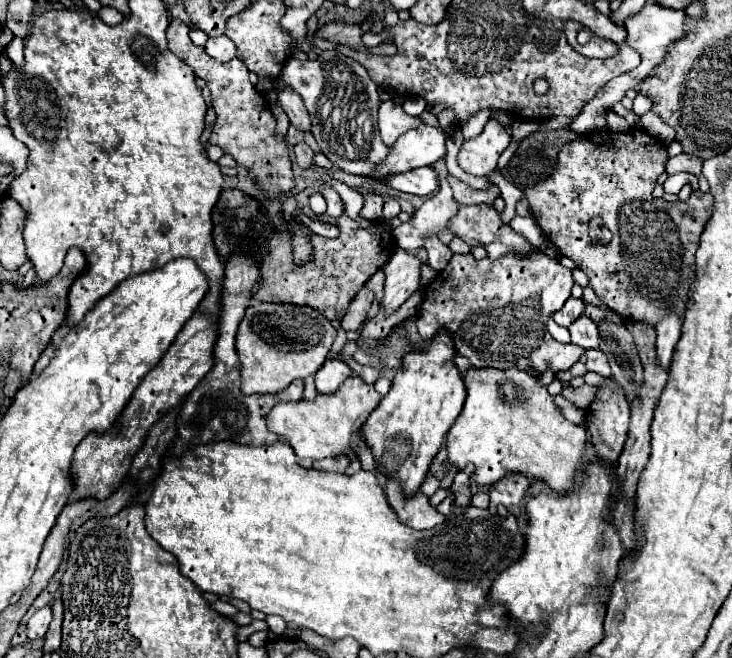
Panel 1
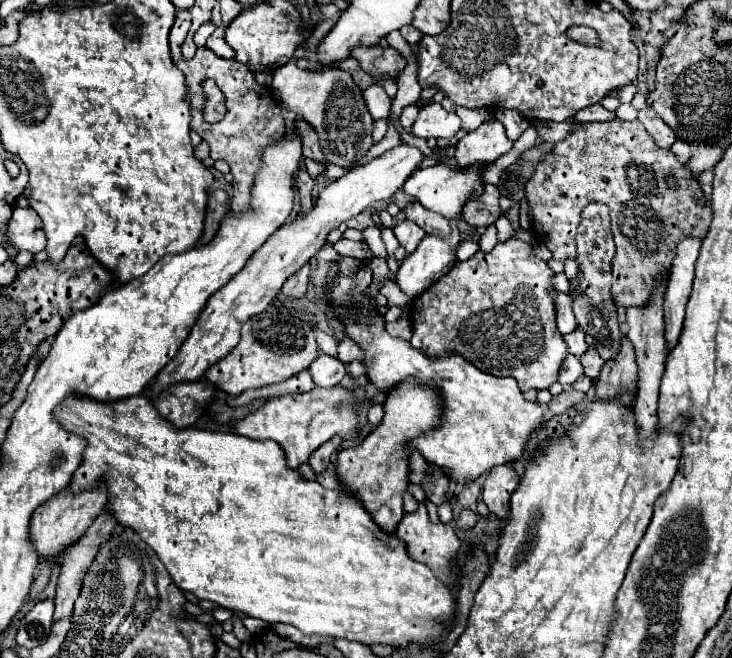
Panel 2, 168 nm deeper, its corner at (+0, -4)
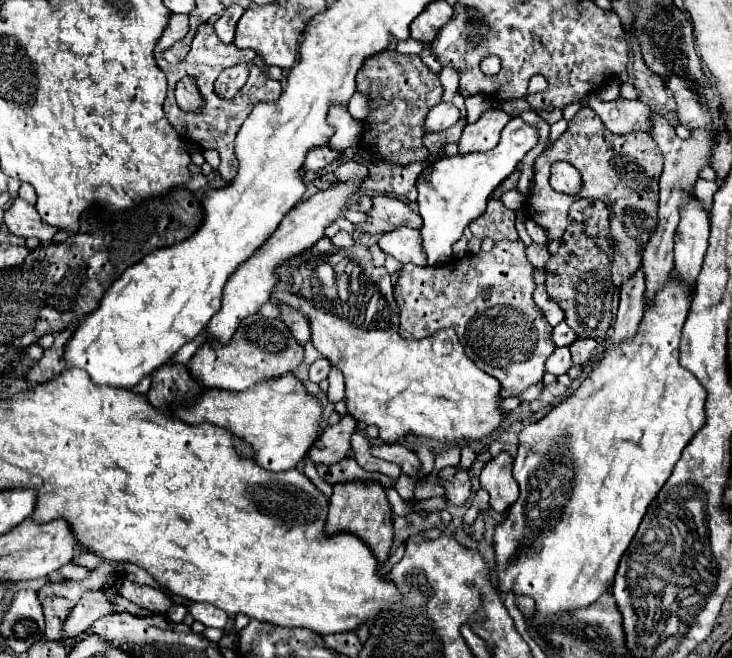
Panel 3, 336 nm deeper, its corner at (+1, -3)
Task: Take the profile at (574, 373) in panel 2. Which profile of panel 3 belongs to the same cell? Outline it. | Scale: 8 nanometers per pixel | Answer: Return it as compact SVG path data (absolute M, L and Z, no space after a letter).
M564 346L564 348L556 348L552 352L552 356L546 360L546 372L552 372L552 374L566 374L566 370L572 366L572 358L570 358L570 350Z

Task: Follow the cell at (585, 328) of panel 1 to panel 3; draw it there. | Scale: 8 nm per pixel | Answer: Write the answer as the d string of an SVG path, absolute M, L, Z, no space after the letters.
M560 322L558 326L554 326L552 330L552 342L556 346L570 346L570 342L574 342L574 330L566 324L566 322Z

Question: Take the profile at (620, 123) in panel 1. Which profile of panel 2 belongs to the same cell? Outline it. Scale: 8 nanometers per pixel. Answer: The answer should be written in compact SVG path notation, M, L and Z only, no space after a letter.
M595 103L595 105L589 105L585 109L581 109L575 119L579 119L581 123L587 123L587 121L609 121L609 119L615 119L615 113L607 111L601 103Z

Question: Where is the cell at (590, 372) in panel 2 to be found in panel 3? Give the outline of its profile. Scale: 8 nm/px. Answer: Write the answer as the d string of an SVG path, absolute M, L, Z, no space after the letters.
M576 338L576 340L570 344L572 360L578 362L578 364L588 362L594 350L596 350L596 340L592 340L592 338Z

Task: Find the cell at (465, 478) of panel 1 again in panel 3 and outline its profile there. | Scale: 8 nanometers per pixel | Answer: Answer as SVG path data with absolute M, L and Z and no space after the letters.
M392 442L392 444L372 444L370 446L370 454L376 456L376 458L382 458L382 460L388 460L388 462L394 462L402 468L404 474L408 474L410 478L414 480L422 480L420 476L420 462L418 462L418 456L408 450L406 446L398 444L398 442Z

